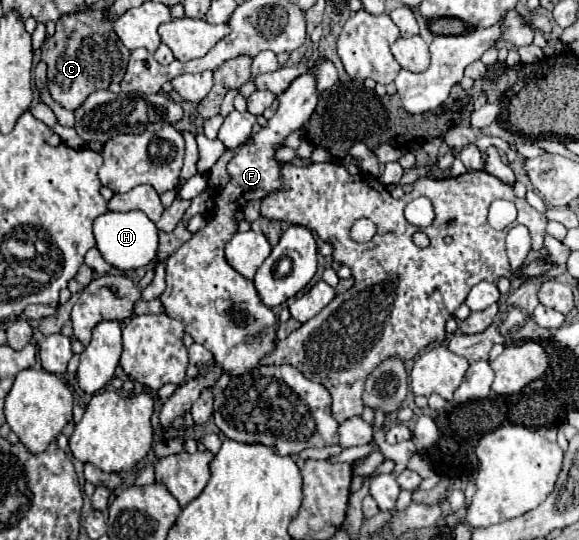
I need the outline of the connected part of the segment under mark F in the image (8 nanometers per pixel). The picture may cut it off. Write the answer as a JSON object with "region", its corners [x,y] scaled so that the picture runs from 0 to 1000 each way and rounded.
{"region":[[[523,137],[506,148],[499,167],[482,178],[482,204],[461,233],[434,252],[427,267],[392,304],[396,337],[371,352],[368,385],[358,419],[347,422],[323,444],[313,459],[288,478],[288,533],[278,544],[285,581],[306,589],[320,600],[320,615],[371,659],[371,670],[385,689],[399,696],[423,693],[437,685],[447,667],[465,656],[475,641],[475,581],[444,552],[444,537],[434,519],[420,515],[392,481],[389,452],[409,430],[413,411],[406,407],[409,393],[420,393],[423,381],[437,370],[454,370],[472,356],[489,356],[492,341],[485,330],[485,300],[475,293],[475,281],[489,274],[492,256],[523,237],[547,196],[544,144]]]}

